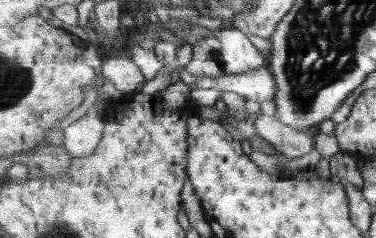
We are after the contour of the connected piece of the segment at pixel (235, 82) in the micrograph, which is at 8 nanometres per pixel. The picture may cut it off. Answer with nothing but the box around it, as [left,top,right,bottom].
[189,64,278,101]

